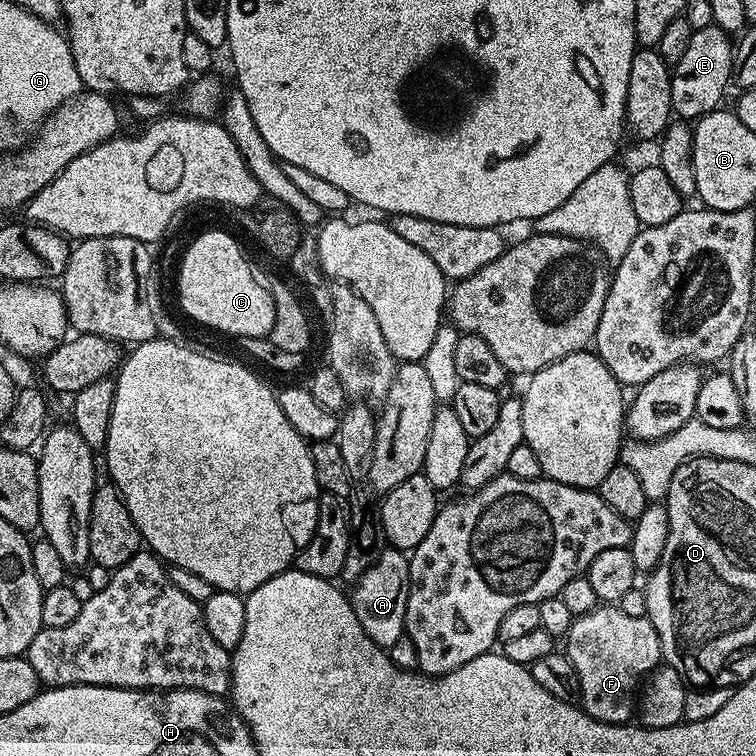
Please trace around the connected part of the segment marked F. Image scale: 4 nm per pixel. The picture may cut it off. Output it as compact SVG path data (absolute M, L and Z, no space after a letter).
M597 606L592 612L575 617L566 637L566 654L570 662L574 662L574 670L578 670L580 682L579 703L586 714L590 714L598 722L607 724L627 724L633 719L638 708L638 693L648 675L662 663L664 651L658 638L658 630L648 621L647 616L634 618L634 614L626 614L618 606Z

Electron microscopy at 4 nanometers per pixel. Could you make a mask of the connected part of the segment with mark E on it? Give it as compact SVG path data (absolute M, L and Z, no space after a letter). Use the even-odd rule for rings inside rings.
M715 24L693 31L682 58L672 68L672 110L677 117L692 122L707 112L717 111L721 107L720 99L728 88L728 80L734 76L734 44L729 33Z

